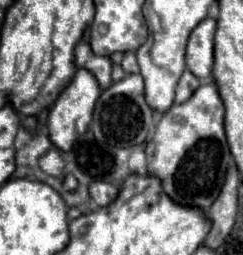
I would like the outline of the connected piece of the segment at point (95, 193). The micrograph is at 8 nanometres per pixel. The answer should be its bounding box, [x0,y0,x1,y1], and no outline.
[88,180,118,206]

